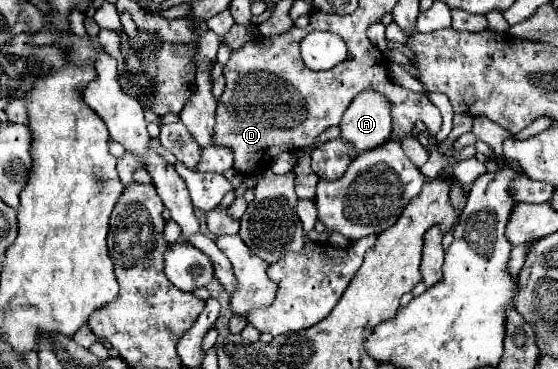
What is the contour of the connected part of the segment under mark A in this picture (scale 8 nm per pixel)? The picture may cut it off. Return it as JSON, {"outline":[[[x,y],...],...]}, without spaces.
{"outline":[[[364,89],[354,97],[340,121],[342,139],[354,145],[354,155],[374,149],[390,139],[390,107],[392,103],[374,89]]]}

